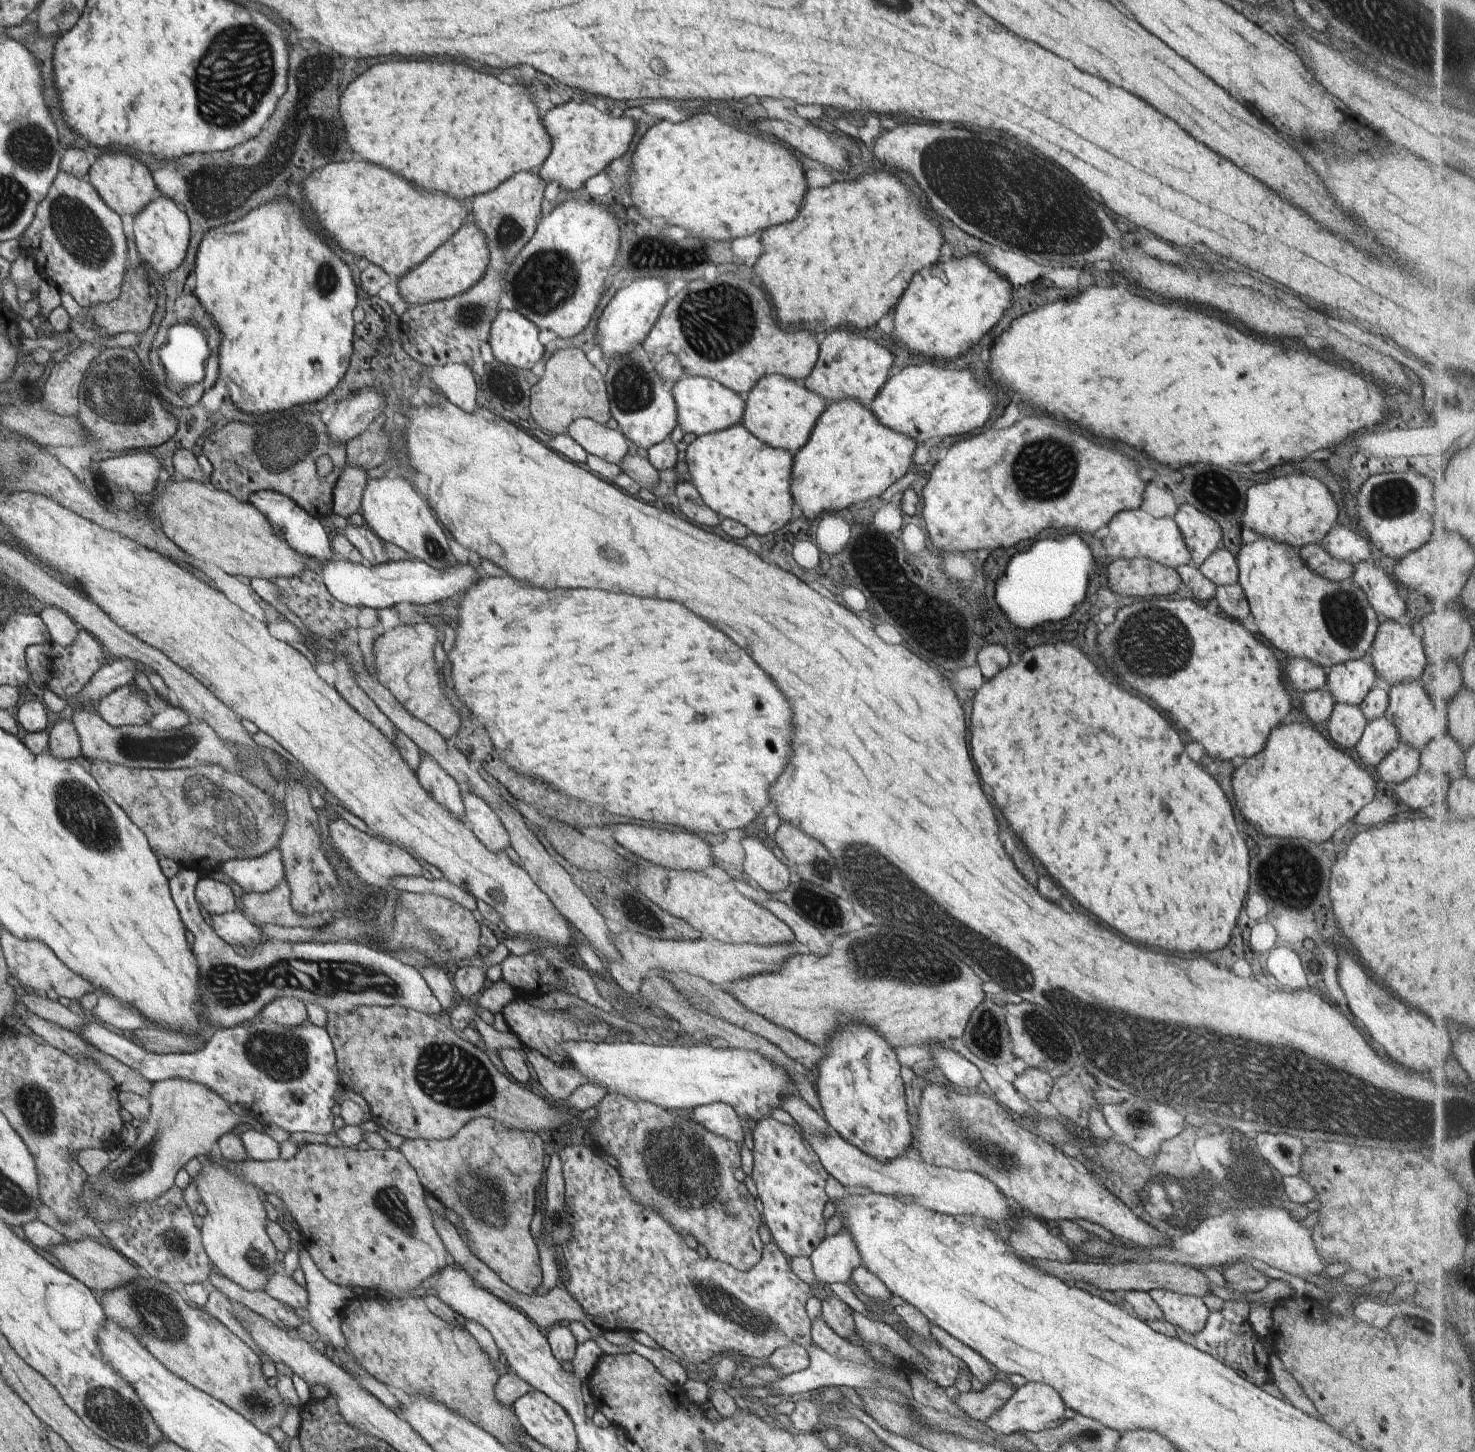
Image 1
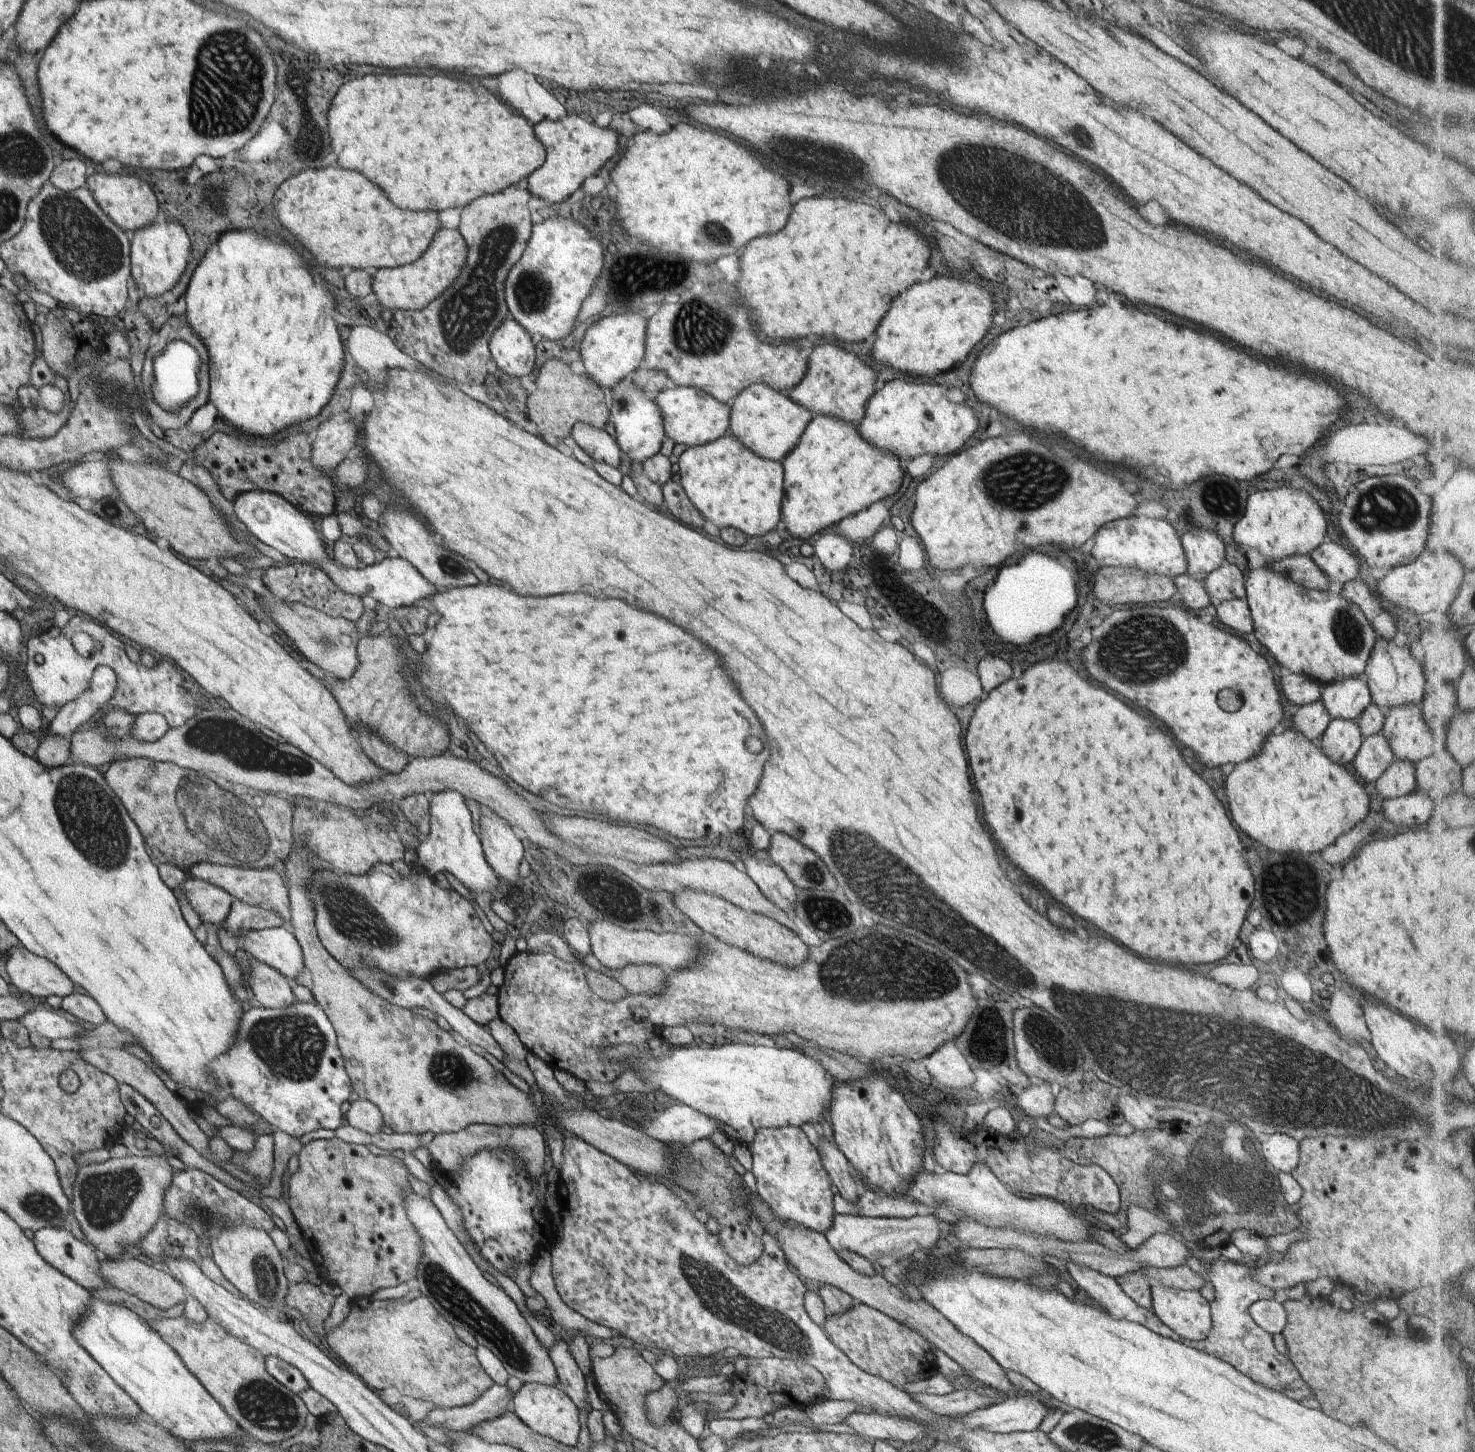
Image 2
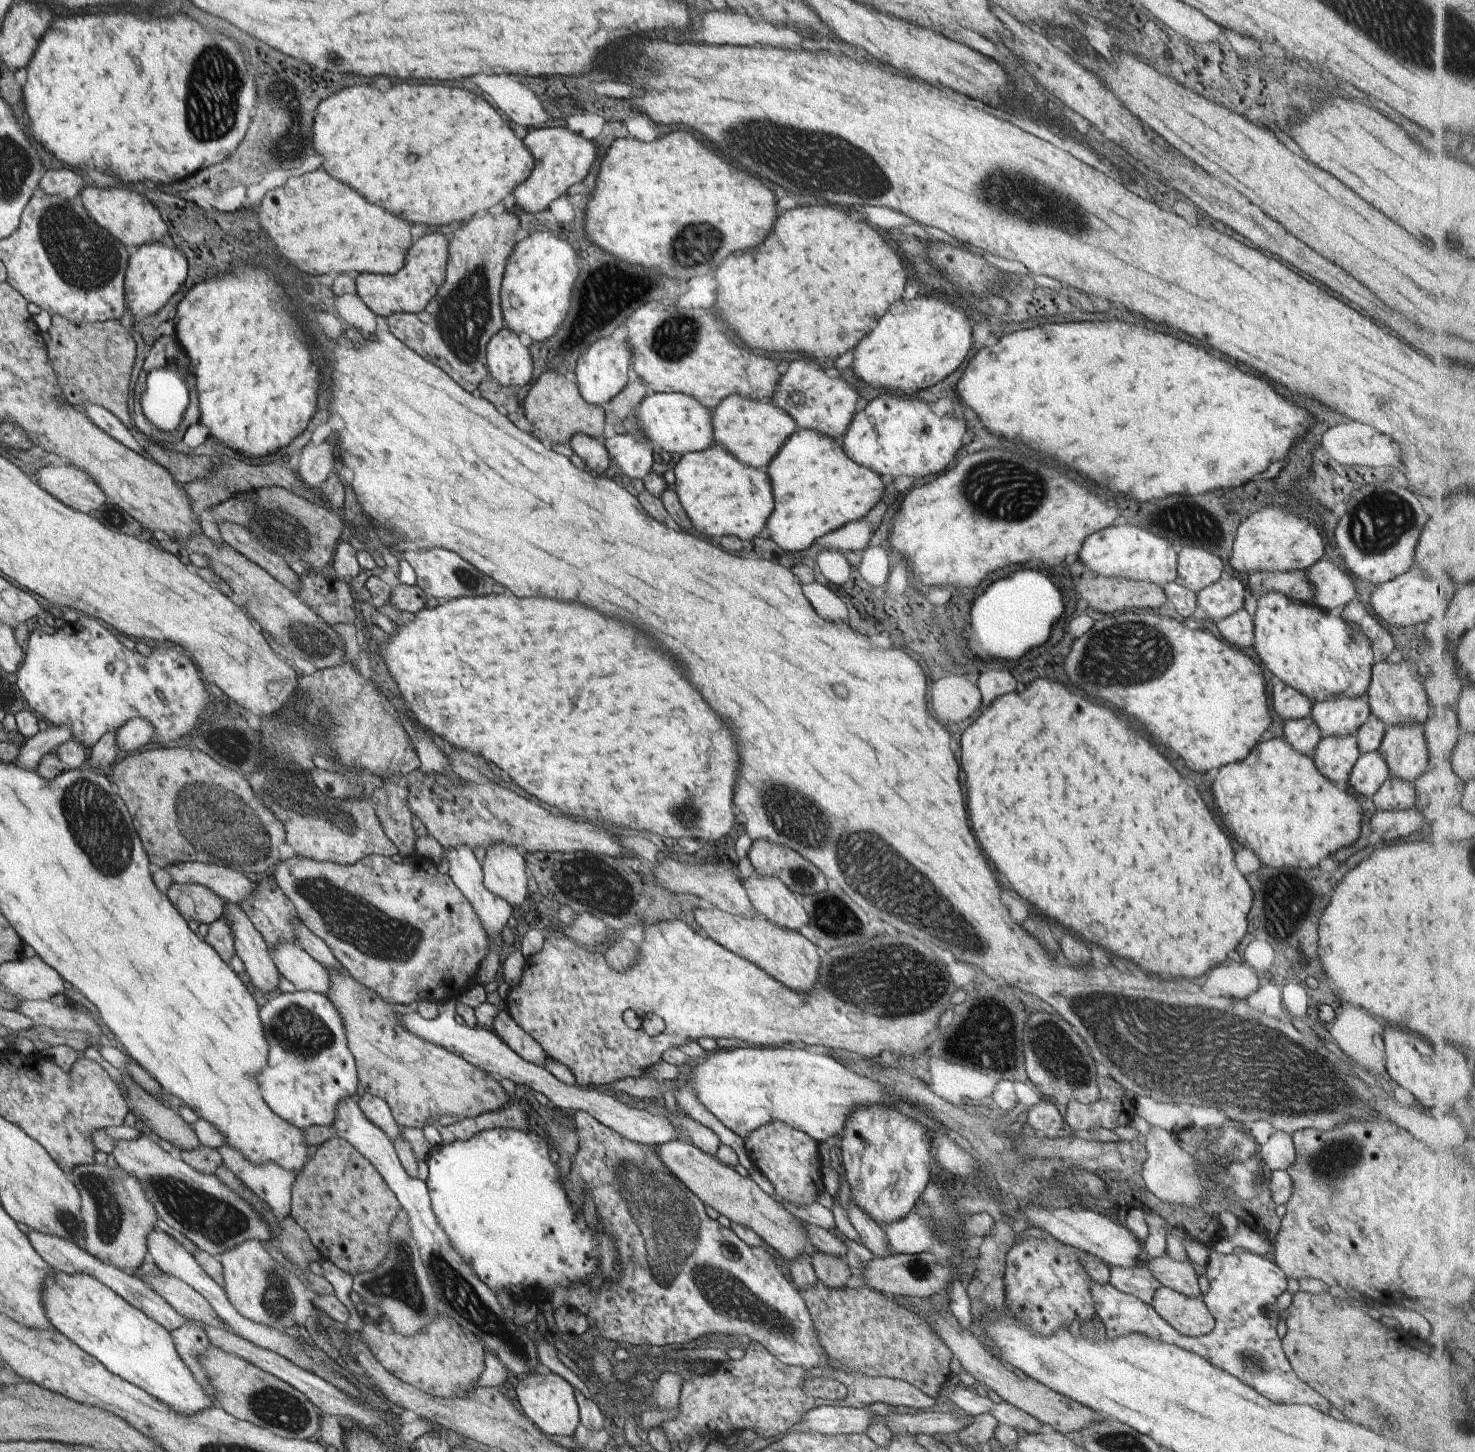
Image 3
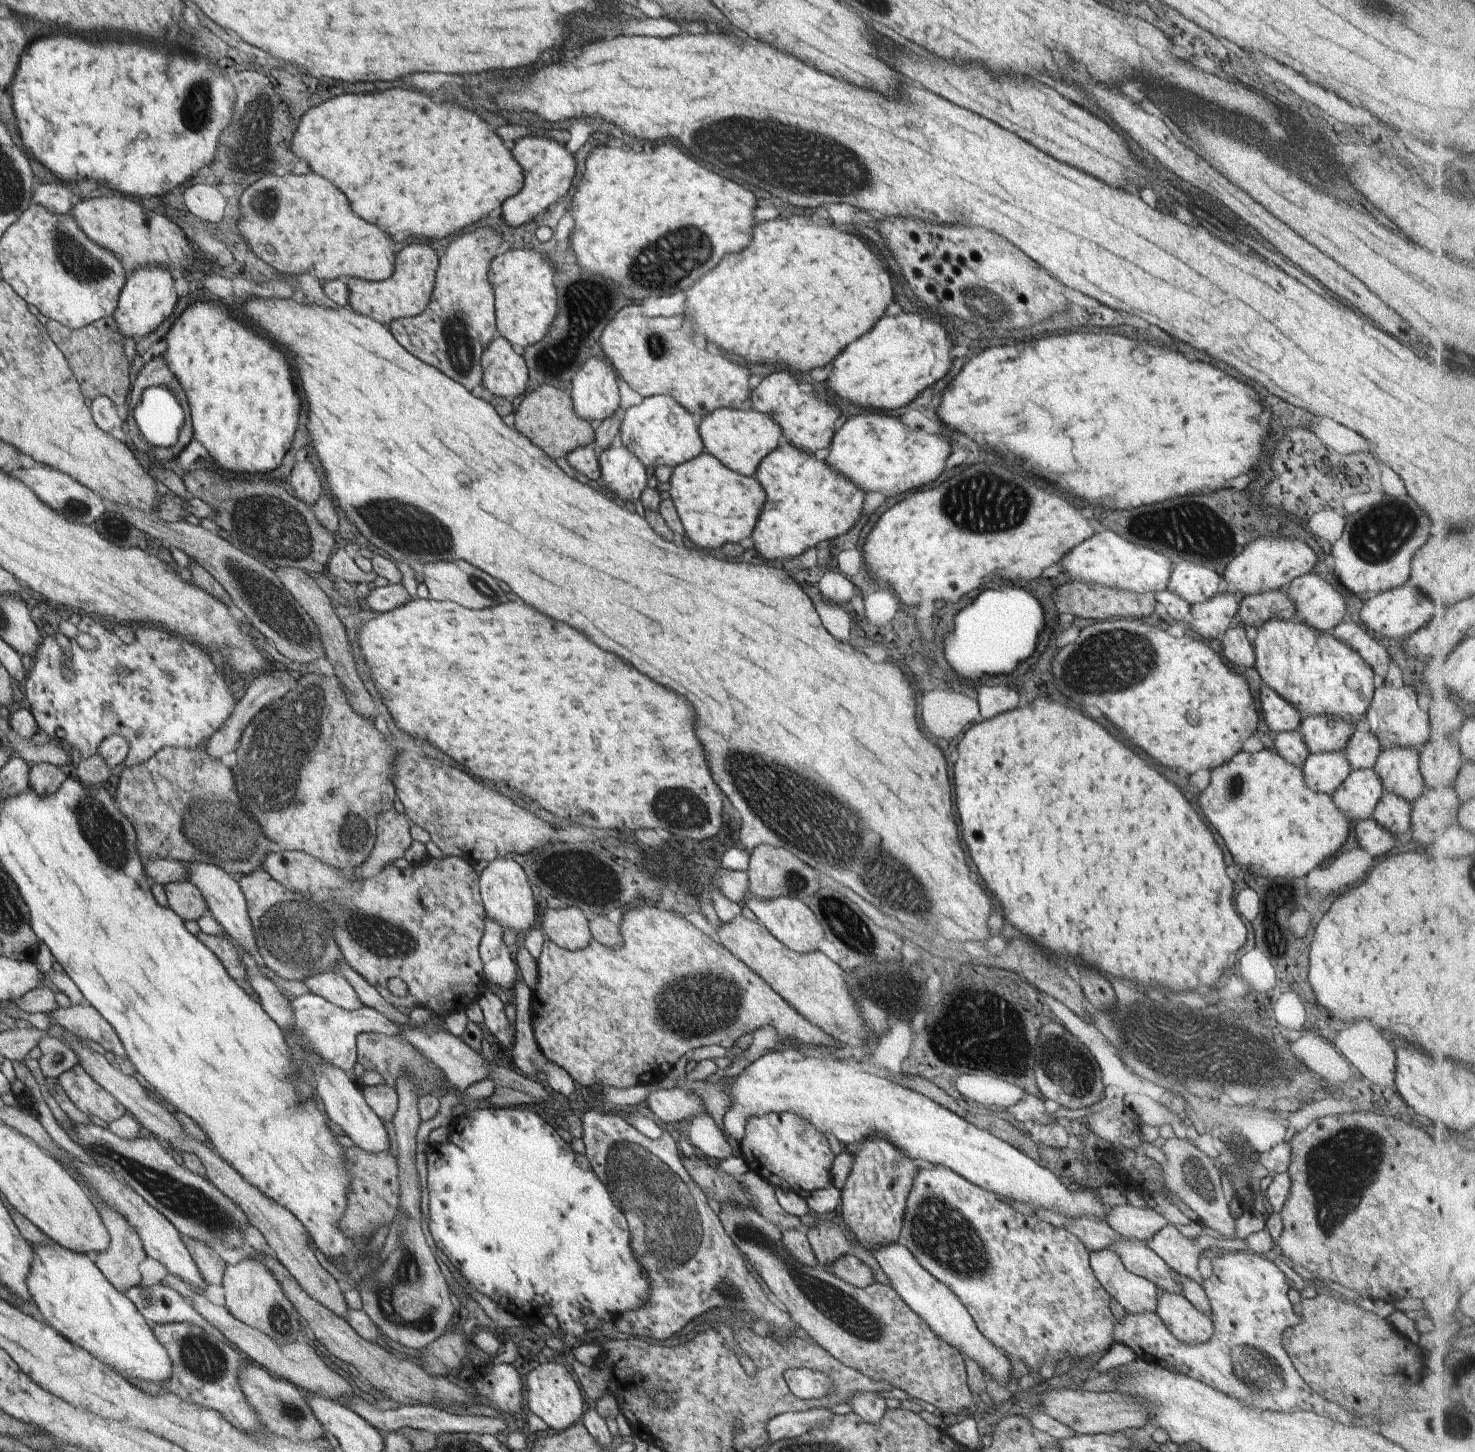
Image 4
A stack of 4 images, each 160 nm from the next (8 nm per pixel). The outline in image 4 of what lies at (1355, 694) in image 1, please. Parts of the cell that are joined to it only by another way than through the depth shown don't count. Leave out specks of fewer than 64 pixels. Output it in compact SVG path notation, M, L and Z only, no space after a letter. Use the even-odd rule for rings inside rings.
M1316 714L1304 718L1298 730L1304 736L1308 753L1318 754L1345 749L1358 727L1359 722L1352 722L1348 718Z

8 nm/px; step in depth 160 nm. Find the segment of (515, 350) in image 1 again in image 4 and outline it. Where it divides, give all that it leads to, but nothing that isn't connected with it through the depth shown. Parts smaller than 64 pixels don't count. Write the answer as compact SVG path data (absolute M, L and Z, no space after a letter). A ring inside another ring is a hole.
M498 332L482 357L484 387L495 396L516 398L528 386L528 368L512 350L512 344Z

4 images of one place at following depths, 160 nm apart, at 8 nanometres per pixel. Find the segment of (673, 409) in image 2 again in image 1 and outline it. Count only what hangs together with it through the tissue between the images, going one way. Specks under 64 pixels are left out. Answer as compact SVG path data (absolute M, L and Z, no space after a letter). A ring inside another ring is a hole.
M684 376L671 388L672 396L676 400L678 410L678 425L684 433L703 436L725 430L742 422L744 408L746 408L745 396L730 390L710 378L700 376Z

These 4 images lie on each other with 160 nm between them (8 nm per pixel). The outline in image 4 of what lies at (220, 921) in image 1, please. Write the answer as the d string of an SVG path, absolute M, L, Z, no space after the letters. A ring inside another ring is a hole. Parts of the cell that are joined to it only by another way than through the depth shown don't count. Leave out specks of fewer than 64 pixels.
M313 972L312 976L308 976L302 982L306 984L310 992L327 999L328 1002L334 1003L335 1006L343 1010L357 1010L363 1004L355 988L337 973L322 972L322 974L316 974Z

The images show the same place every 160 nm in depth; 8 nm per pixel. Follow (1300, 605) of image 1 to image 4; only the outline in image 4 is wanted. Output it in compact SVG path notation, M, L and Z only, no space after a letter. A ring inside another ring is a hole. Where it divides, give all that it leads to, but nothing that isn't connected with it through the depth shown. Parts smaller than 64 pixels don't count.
M1270 618L1262 626L1258 626L1257 631L1253 647L1256 671L1263 683L1280 694L1288 704L1296 706L1296 710L1300 710L1302 719L1316 714L1330 714L1336 718L1348 718L1352 722L1359 722L1359 726L1364 726L1366 710L1372 703L1375 690L1374 670L1350 644L1334 638L1331 633L1306 626L1298 619Z

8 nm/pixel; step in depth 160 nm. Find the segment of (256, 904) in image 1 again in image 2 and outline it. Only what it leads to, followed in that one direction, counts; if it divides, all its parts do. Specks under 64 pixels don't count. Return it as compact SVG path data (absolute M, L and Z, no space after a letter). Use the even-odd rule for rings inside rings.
M237 899L232 902L231 912L224 924L217 926L232 935L238 934L241 929L285 927L285 919L276 910L263 909L260 906L251 906L241 903Z

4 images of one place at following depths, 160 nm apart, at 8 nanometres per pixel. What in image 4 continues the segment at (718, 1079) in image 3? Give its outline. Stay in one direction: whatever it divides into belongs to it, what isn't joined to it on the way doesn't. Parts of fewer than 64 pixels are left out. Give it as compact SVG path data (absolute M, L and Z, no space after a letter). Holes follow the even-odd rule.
M796 1046L784 1051L770 1051L750 1062L736 1078L732 1078L725 1092L731 1105L720 1127L734 1140L744 1138L746 1122L750 1122L750 1118L792 1112L810 1122L818 1134L833 1134L844 1144L858 1144L868 1136L878 1134L888 1138L910 1159L921 1158L930 1164L944 1166L971 1184L1033 1208L1051 1209L1079 1221L1083 1216L1106 1220L1110 1210L1100 1200L1097 1190L1080 1188L1078 1192L1072 1192L1054 1172L1040 1166L1024 1152L969 1124L930 1098L886 1078L855 1071L842 1061L804 1054Z

